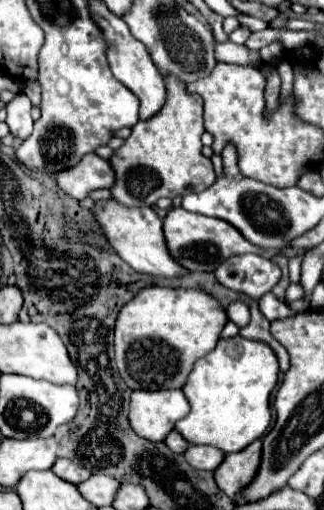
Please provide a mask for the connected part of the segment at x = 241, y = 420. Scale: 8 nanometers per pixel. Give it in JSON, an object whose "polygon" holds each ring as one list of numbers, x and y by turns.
{"polygon":[[241,335,221,339,209,355,195,363,183,387,191,413,177,421,175,429,193,445,213,445,225,453,241,451,267,433,271,423,269,397,277,381,279,361,267,343,251,341]]}

